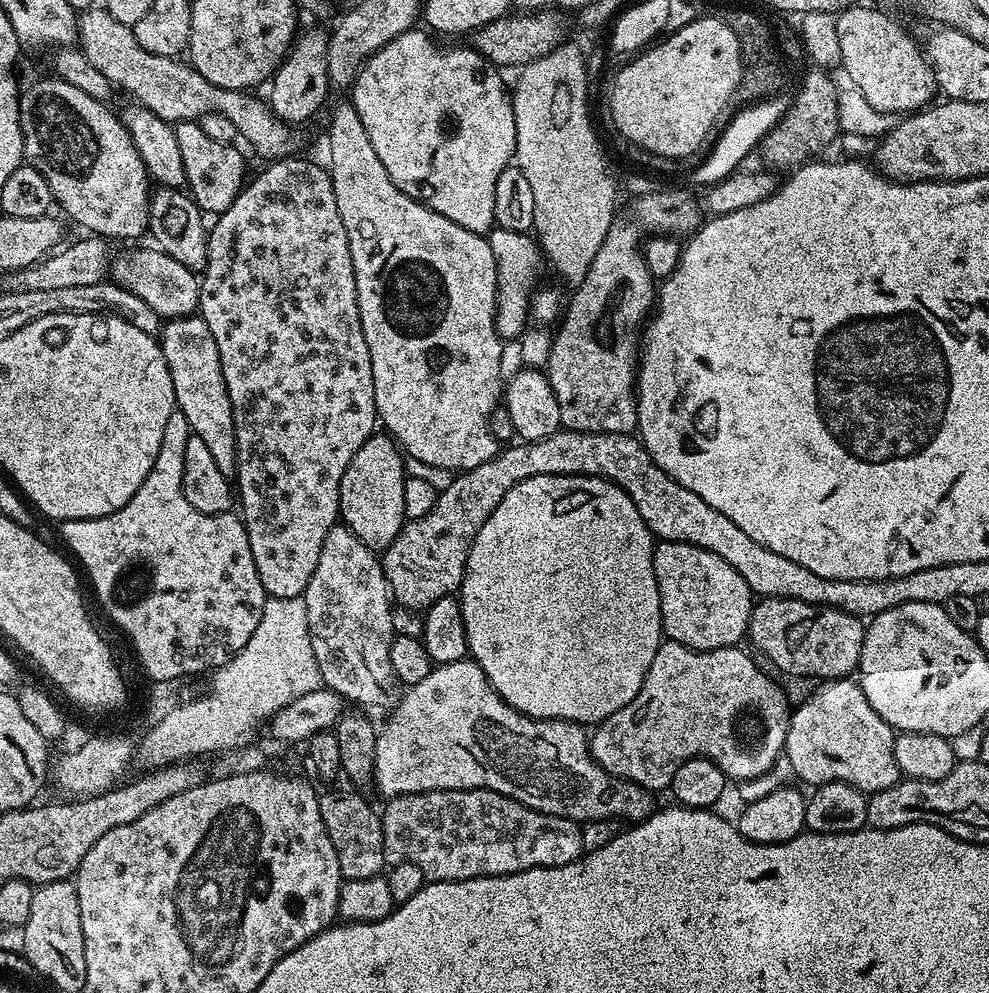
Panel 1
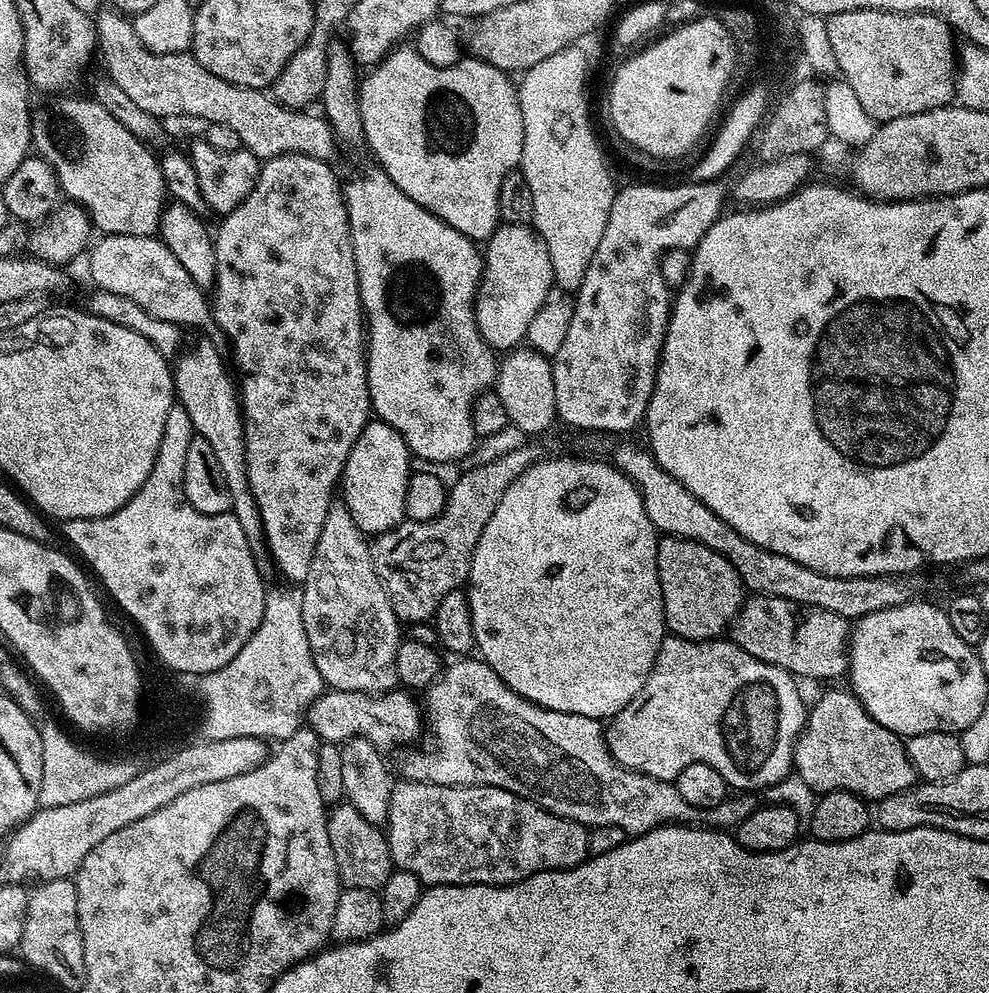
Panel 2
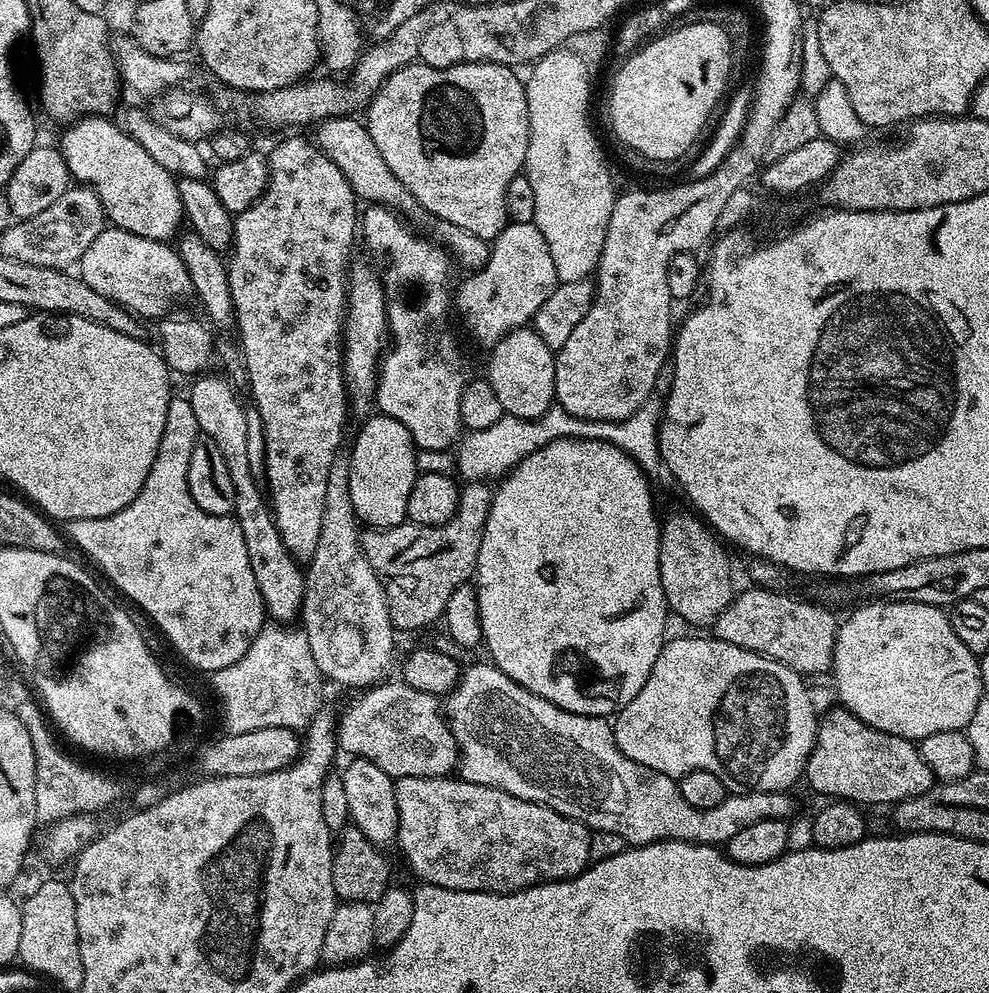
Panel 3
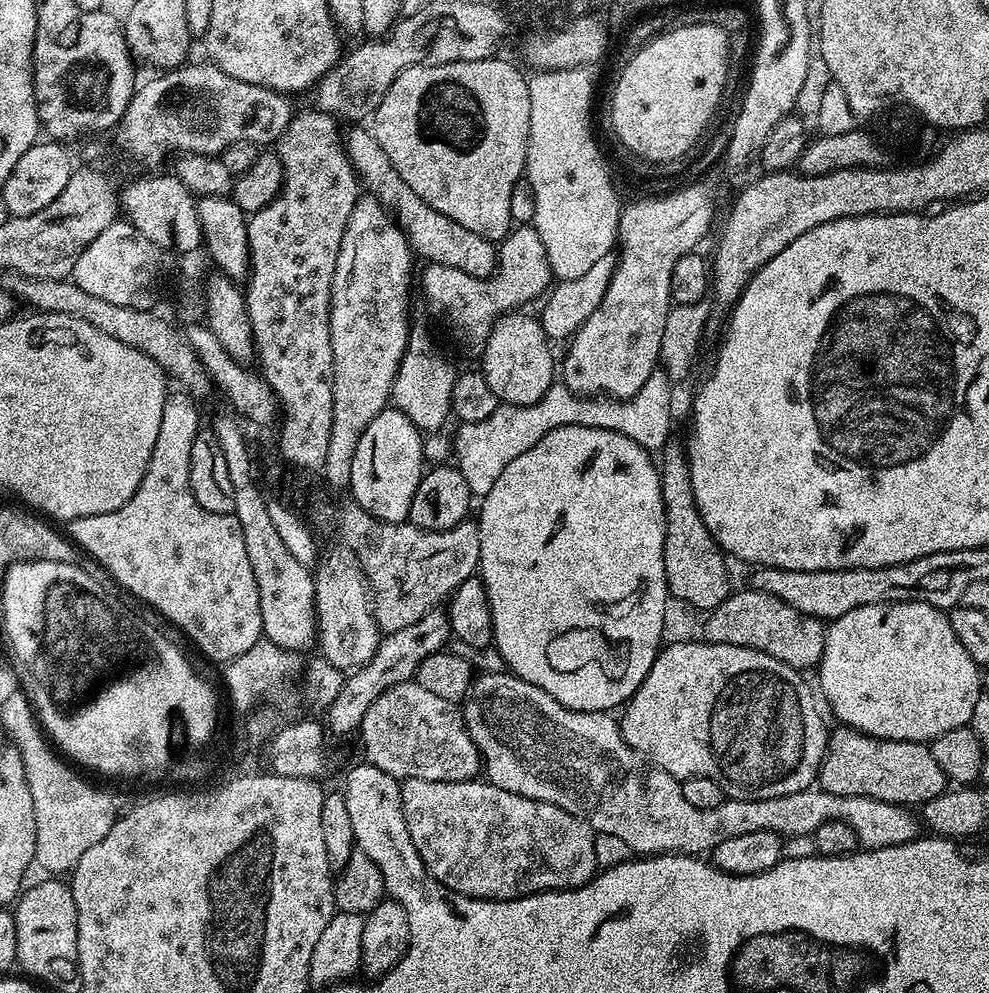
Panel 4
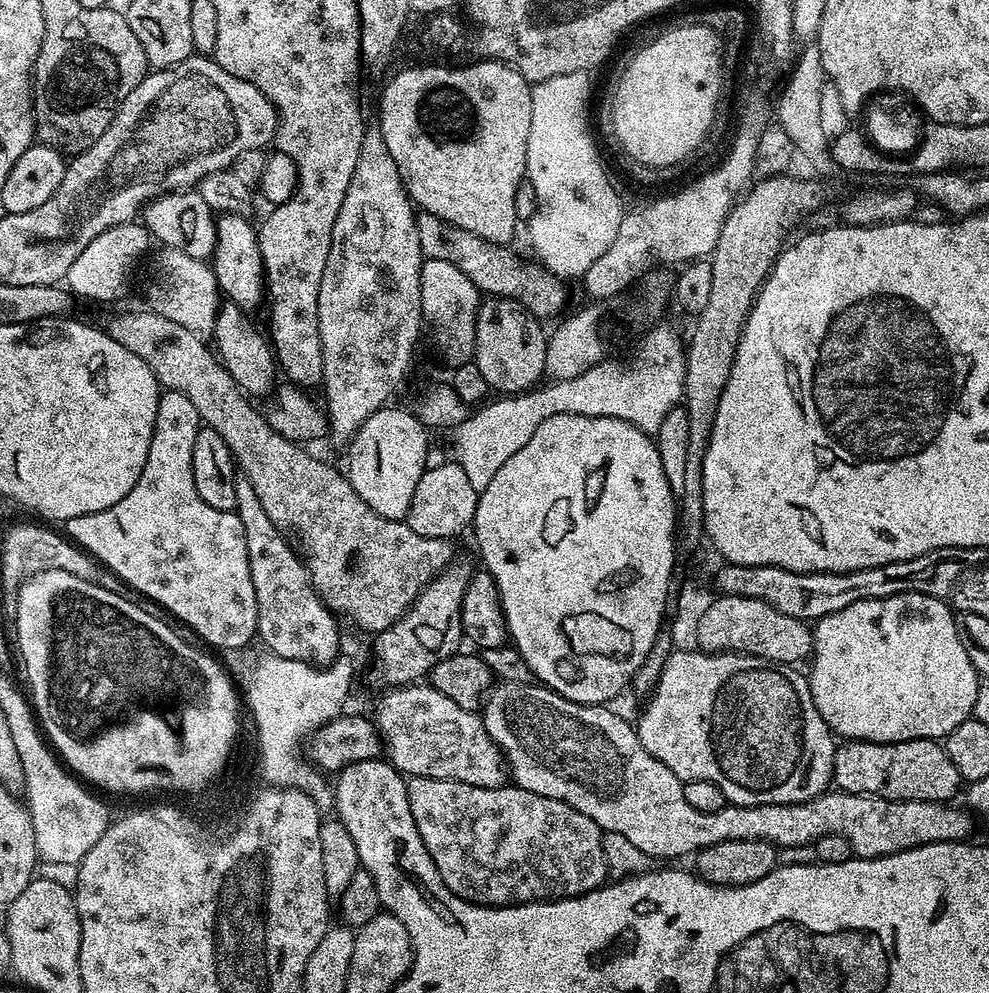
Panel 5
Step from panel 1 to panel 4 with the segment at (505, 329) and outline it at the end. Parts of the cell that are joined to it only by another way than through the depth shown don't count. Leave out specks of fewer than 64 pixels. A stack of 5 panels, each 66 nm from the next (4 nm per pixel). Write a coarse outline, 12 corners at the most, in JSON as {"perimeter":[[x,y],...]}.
{"perimeter":[[535,227],[499,243],[496,270],[432,272],[439,318],[483,351],[501,316],[538,300],[554,278]]}

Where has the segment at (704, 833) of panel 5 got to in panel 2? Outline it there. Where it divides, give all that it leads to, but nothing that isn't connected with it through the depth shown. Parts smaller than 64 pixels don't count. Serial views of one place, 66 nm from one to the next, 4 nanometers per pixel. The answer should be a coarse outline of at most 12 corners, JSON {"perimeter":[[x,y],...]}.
{"perimeter":[[479,658],[426,690],[427,784],[485,784],[629,837],[735,830],[624,768],[594,718],[542,708]]}

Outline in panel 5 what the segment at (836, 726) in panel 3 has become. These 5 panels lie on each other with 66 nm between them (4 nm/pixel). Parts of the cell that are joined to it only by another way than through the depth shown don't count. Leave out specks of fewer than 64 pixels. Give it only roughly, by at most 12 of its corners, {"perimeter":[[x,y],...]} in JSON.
{"perimeter":[[841,743],[832,784],[948,802],[962,781],[943,743]]}

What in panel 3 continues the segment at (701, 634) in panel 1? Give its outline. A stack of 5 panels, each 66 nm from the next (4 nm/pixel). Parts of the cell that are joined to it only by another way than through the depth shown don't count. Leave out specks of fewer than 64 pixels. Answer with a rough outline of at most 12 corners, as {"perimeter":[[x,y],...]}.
{"perimeter":[[699,515],[661,523],[671,615],[704,630],[730,606],[732,564]]}

